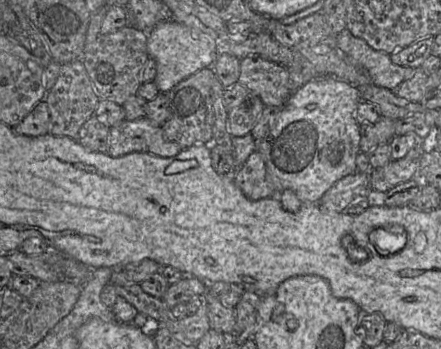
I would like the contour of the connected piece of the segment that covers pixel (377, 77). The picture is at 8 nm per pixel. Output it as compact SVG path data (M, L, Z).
M346 27L336 35L335 47L363 68L369 75L371 83L392 91L417 71L415 68L394 64L390 54L372 48L364 39L352 35Z

